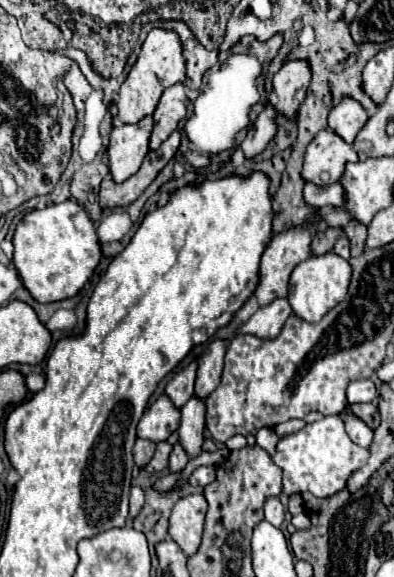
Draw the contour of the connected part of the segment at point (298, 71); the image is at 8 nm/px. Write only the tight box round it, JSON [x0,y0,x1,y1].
[273,60,311,116]

